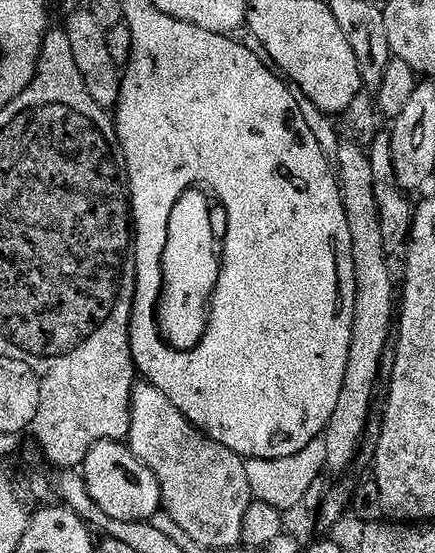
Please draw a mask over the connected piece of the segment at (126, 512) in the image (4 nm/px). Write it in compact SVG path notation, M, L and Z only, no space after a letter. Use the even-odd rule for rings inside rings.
M100 440L87 453L82 476L90 497L112 519L132 523L149 522L161 510L161 487L157 477L125 444Z

